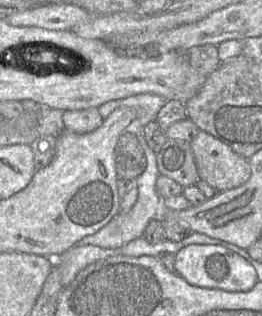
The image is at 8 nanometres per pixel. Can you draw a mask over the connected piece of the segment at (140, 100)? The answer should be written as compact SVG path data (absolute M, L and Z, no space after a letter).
M141 93L121 99L108 101L98 107L100 115L106 119L115 109L119 107L130 107L135 110L136 118L132 129L142 129L146 124L155 121L159 110L166 103L163 97Z

